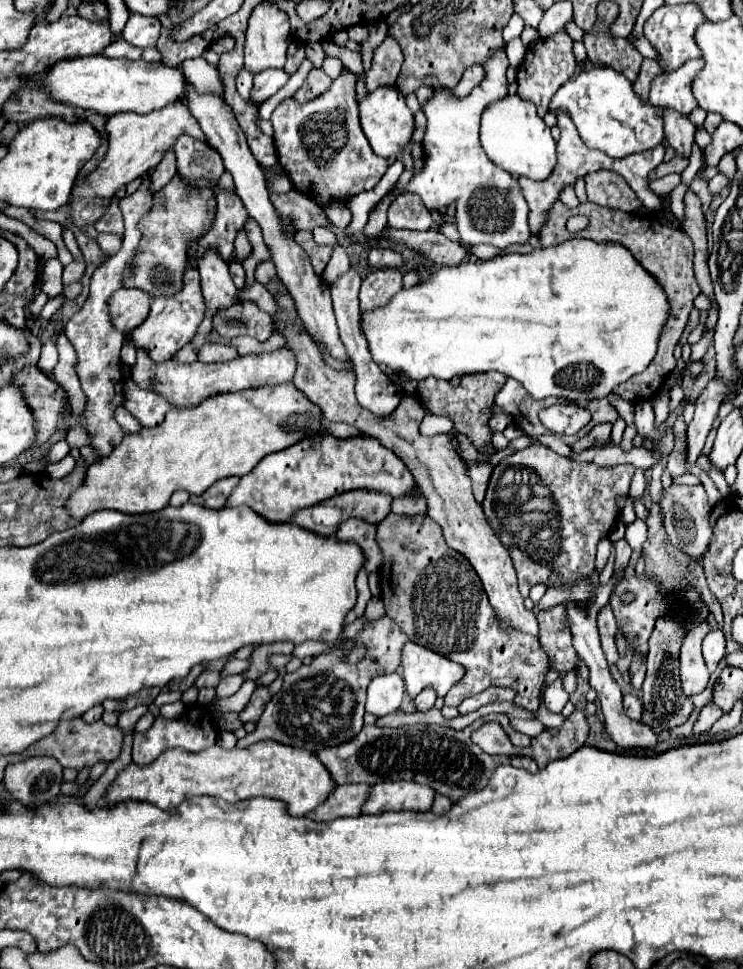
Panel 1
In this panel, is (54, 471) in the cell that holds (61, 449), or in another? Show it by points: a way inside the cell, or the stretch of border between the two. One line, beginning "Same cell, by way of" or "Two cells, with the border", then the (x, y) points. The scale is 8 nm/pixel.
Two cells, with the border (48, 462), (54, 463), (60, 461), (61, 459), (63, 459), (63, 457), (66, 457), (70, 453)

